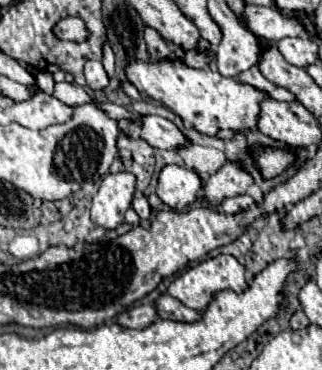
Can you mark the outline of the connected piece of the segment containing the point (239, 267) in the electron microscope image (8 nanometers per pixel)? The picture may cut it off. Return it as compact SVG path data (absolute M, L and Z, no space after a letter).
M219 254L215 258L209 258L209 260L203 260L199 262L195 268L187 270L185 274L181 274L171 286L169 286L169 294L175 296L177 300L181 300L187 308L193 308L197 312L205 310L213 298L215 292L221 292L221 290L233 290L237 294L245 292L247 290L247 280L245 280L245 266L229 256L229 254Z

